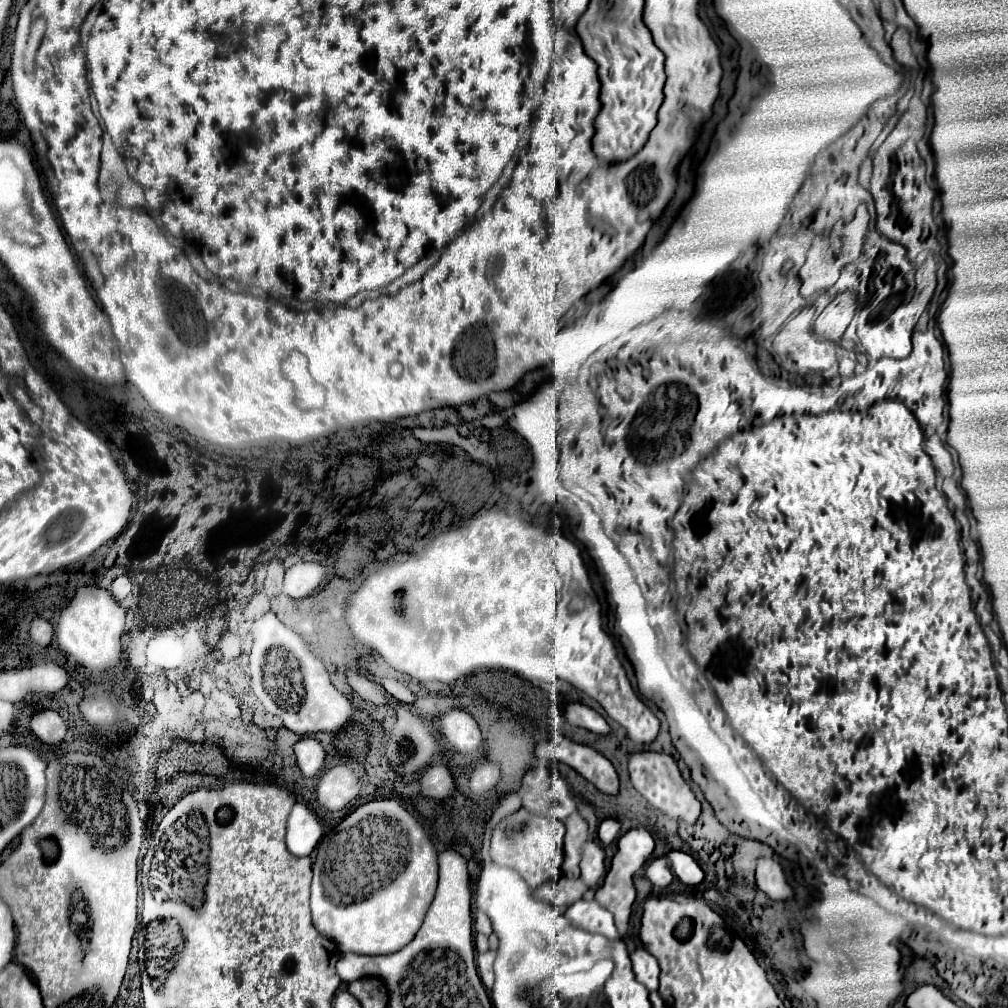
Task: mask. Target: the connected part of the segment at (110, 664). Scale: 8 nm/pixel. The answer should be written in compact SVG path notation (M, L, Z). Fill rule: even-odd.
M99 587L77 589L71 603L63 609L57 623L57 643L67 659L77 661L91 675L113 669L121 659L121 635L125 629L125 609L117 605L113 595Z

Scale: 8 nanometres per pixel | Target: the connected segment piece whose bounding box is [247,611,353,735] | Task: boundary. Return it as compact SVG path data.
M273 611L257 619L253 625L253 649L249 653L247 673L251 677L251 693L269 713L279 715L285 727L297 735L337 731L349 721L353 713L349 699L331 685L325 665L307 649L307 643L295 631L277 619Z

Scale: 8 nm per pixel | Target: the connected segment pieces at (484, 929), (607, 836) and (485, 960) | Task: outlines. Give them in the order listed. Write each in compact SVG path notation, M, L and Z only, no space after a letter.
M483 911L475 913L475 931L483 933L483 935L491 935L491 923L489 923L489 917Z
M605 819L605 821L599 825L599 831L597 831L601 843L603 843L603 845L613 843L613 841L617 839L617 831L619 831L619 827L621 827L619 821L615 821L615 819Z
M487 951L487 953L477 955L479 977L481 977L487 991L493 987L493 961L495 961L495 951Z

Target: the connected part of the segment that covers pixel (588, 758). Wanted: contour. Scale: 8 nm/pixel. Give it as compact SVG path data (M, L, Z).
M555 737L545 745L547 757L557 759L561 763L567 763L573 767L581 777L585 777L589 783L593 783L601 793L605 795L619 795L619 777L613 769L613 765L595 749L571 743L565 737Z

